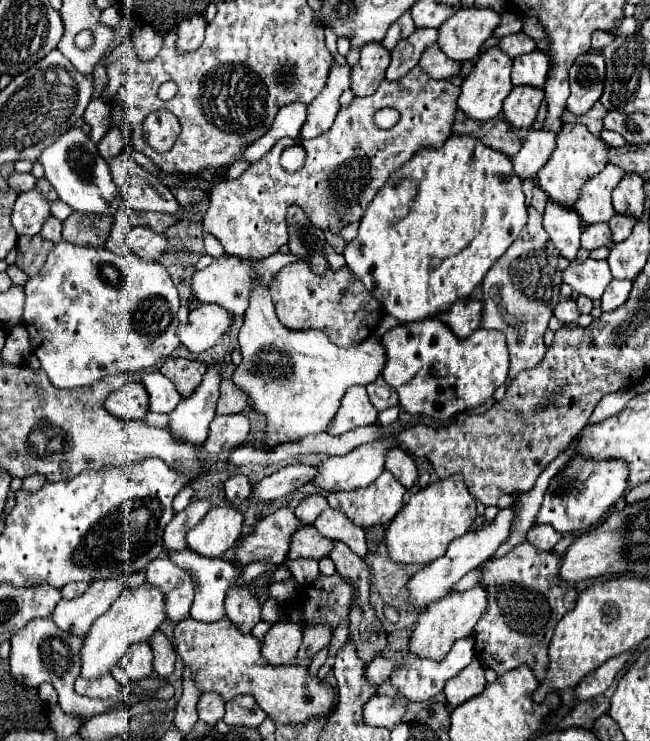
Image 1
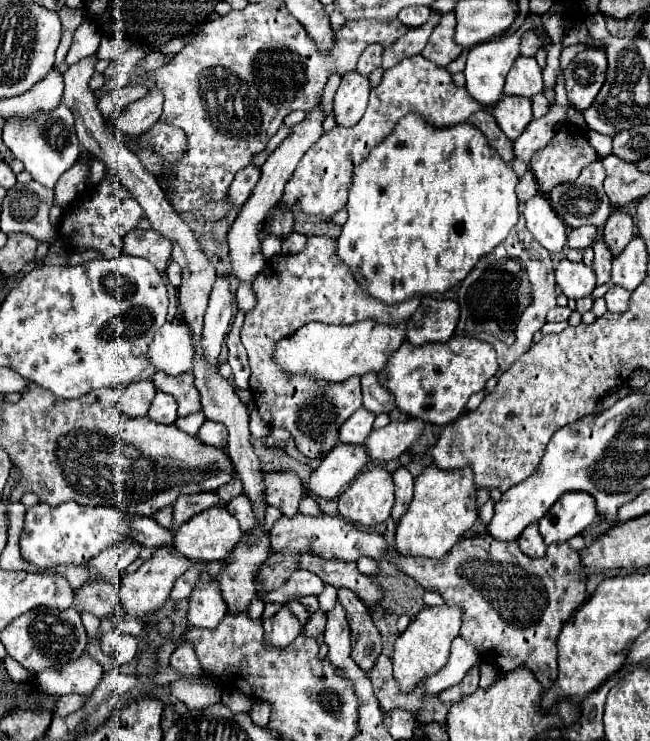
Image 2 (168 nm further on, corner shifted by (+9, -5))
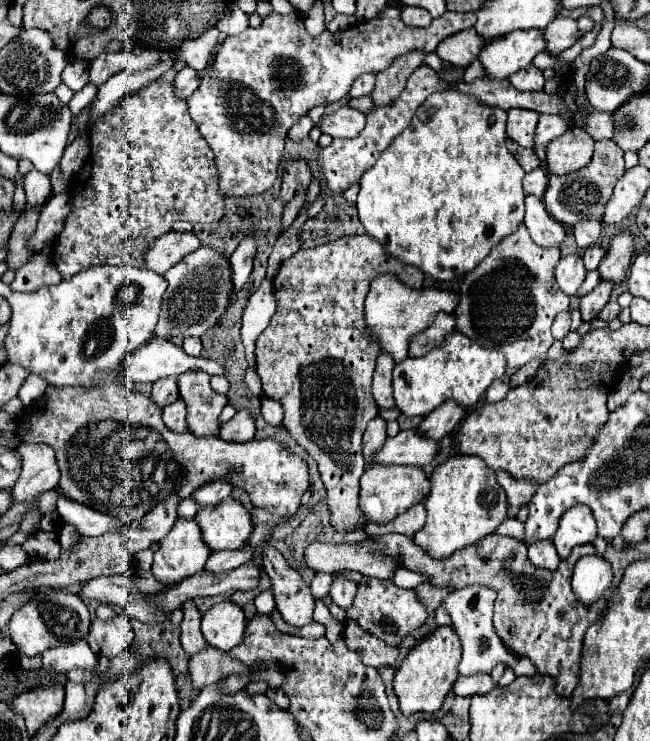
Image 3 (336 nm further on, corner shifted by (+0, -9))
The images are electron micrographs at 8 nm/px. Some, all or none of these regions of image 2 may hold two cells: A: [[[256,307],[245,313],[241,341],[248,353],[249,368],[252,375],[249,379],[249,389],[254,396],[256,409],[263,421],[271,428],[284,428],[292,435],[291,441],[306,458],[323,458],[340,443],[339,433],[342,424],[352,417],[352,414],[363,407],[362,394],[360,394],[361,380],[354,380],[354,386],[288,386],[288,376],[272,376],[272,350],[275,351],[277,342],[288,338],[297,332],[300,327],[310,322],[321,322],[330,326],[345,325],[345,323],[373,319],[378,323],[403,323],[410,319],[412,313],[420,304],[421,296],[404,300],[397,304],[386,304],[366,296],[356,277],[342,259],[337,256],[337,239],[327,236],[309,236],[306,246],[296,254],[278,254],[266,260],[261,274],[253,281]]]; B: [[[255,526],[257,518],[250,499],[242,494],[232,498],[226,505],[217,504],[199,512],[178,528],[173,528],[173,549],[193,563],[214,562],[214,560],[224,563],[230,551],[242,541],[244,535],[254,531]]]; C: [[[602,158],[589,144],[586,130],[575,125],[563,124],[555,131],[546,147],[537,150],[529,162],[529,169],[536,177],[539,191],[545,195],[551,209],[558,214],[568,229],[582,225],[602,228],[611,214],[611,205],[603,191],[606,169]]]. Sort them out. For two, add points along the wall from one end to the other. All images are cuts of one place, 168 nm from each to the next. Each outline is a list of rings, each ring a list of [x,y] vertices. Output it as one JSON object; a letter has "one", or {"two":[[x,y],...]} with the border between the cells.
{"A":"one","B":{"two":[[225,505],[237,520],[243,535]]},"C":{"two":[[599,157],[587,164],[574,179],[559,183],[544,194]]}}

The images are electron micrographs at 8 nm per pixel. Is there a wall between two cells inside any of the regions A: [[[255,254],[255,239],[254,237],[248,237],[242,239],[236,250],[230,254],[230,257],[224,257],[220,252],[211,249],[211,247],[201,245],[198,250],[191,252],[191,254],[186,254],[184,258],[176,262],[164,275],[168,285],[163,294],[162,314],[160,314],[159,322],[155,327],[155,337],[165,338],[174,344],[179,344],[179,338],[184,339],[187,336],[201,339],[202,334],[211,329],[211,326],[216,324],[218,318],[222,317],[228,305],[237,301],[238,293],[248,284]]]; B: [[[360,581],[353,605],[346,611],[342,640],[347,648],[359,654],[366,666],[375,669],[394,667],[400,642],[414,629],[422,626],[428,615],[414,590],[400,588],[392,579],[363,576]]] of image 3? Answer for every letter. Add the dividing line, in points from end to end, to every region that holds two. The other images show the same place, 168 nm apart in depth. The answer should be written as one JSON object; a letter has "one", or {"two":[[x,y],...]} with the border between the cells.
{"A":{"two":[[228,257],[227,261],[230,267],[232,283],[228,297],[230,303]]},"B":{"two":[[345,620],[355,620],[367,632],[373,633],[388,644],[397,647]]}}

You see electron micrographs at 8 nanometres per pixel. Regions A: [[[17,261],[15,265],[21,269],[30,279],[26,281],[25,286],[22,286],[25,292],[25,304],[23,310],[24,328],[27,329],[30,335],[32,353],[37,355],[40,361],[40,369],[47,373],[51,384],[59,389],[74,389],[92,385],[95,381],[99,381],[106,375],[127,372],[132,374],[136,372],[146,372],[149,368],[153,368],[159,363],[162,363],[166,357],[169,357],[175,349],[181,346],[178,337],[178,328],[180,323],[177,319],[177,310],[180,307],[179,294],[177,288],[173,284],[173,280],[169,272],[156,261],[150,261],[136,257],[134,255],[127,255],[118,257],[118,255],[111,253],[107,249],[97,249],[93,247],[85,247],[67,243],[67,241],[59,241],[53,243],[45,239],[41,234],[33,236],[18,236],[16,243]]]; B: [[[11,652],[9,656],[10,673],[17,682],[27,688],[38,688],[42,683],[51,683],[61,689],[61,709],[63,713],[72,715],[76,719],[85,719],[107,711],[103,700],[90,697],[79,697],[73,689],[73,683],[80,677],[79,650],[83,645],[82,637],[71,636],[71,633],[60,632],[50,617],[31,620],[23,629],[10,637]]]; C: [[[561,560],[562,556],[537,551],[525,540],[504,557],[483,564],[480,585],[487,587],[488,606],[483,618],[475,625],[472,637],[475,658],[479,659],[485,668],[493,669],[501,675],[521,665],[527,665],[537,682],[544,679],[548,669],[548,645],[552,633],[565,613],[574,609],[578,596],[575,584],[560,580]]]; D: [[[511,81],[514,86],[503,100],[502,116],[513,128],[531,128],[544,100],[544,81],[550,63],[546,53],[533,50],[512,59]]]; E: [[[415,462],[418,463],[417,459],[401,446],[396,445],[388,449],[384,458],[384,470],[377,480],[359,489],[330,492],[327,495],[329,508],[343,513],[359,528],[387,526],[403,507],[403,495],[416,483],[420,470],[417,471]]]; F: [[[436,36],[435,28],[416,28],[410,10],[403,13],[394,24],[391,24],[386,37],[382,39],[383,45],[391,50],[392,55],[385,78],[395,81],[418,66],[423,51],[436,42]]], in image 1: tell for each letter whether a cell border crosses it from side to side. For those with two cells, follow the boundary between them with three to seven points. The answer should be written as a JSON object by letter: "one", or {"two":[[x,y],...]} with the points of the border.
{"A":{"two":[[55,243],[48,252],[40,269],[29,277]]},"B":"one","C":"one","D":{"two":[[514,86],[529,84],[541,88]]},"E":{"two":[[384,470],[389,471],[407,490]]},"F":{"two":[[416,28],[403,38],[391,50]]}}

